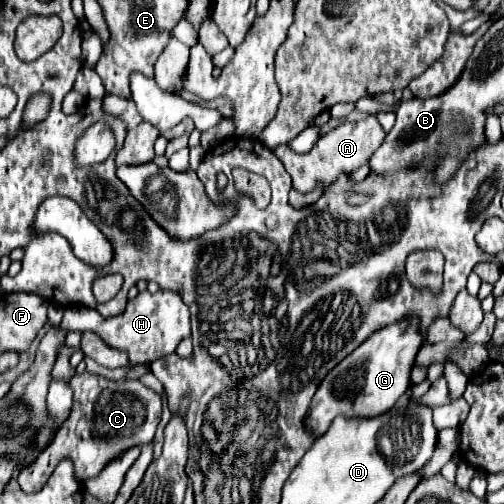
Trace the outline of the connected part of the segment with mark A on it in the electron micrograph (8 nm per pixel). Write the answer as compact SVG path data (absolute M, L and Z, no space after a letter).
M371 115L367 119L361 119L355 123L343 123L335 129L327 131L325 135L321 135L315 141L313 149L307 153L293 153L287 147L277 147L275 155L285 165L287 173L293 177L293 189L299 193L309 193L315 187L327 189L329 185L333 185L337 181L339 175L351 173L351 171L359 169L361 165L365 165L369 161L369 157L375 153L375 149L383 143L383 137L385 137L383 127Z

